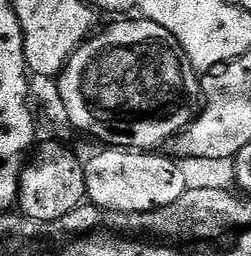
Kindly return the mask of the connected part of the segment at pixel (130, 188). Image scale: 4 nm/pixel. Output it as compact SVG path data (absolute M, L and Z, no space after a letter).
M107 146L84 163L87 200L106 212L148 212L169 202L177 202L187 192L182 166L178 159L159 156L155 150L132 150Z

